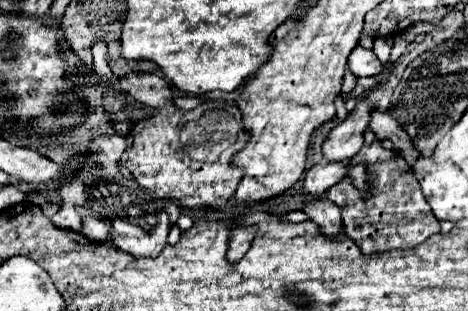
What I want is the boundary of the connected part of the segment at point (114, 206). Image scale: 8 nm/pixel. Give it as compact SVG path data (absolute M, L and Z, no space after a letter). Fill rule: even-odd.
M100 135L90 143L90 159L82 163L76 179L58 185L62 201L70 205L82 205L98 211L102 217L112 219L110 239L112 243L134 257L158 257L166 247L166 235L170 221L164 211L164 201L154 193L148 193L134 177L126 177L118 171L118 161L126 149L126 135Z

